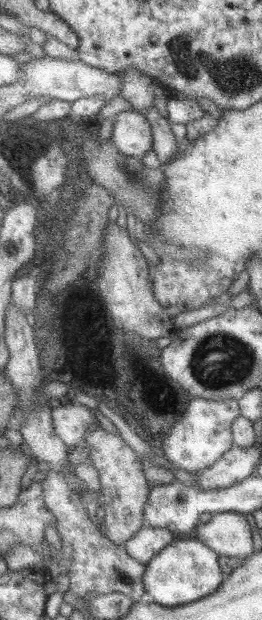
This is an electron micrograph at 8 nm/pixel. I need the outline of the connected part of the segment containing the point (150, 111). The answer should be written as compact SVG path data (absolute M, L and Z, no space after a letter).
M155 107L147 108L142 114L146 117L152 133L152 152L156 154L158 162L161 165L173 160L177 155L178 146L172 131L170 131L170 122L164 119Z

